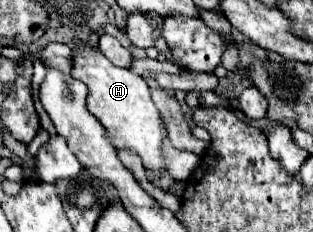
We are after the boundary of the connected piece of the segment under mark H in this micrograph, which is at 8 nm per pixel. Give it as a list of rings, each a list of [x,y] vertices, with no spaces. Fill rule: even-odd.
[[[75,48],[75,72],[71,74],[87,84],[87,108],[105,126],[115,148],[137,152],[143,160],[145,170],[163,174],[167,170],[167,164],[161,154],[161,144],[167,132],[161,124],[159,110],[151,100],[151,88],[147,86],[147,82],[127,68],[113,66],[99,50],[91,48]]]

